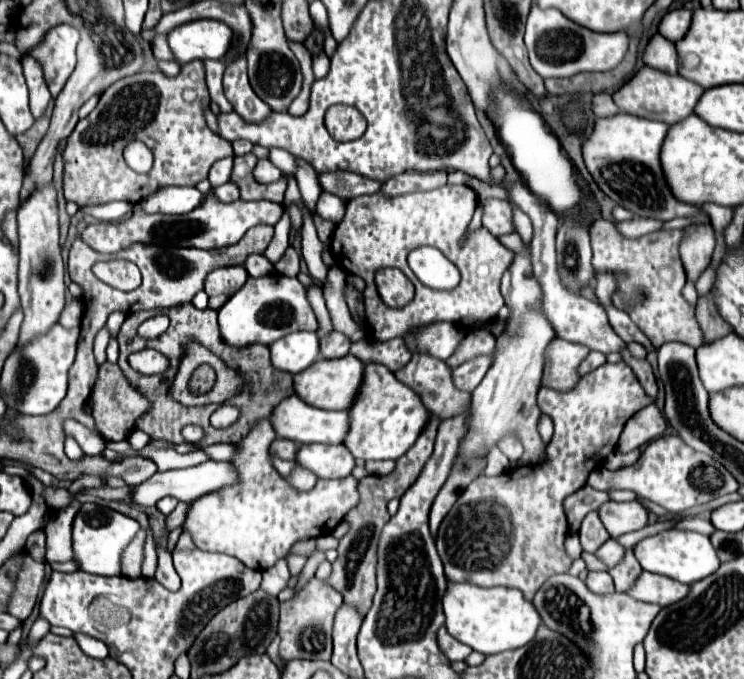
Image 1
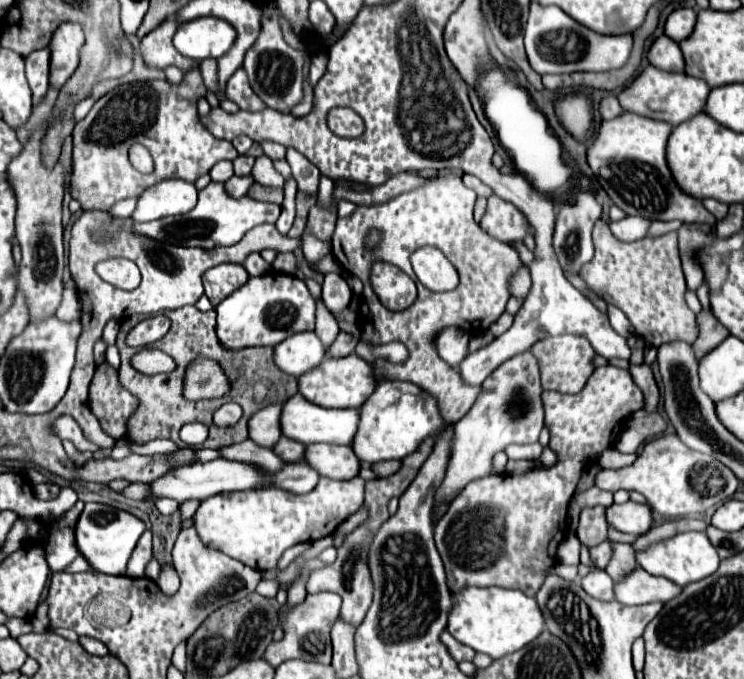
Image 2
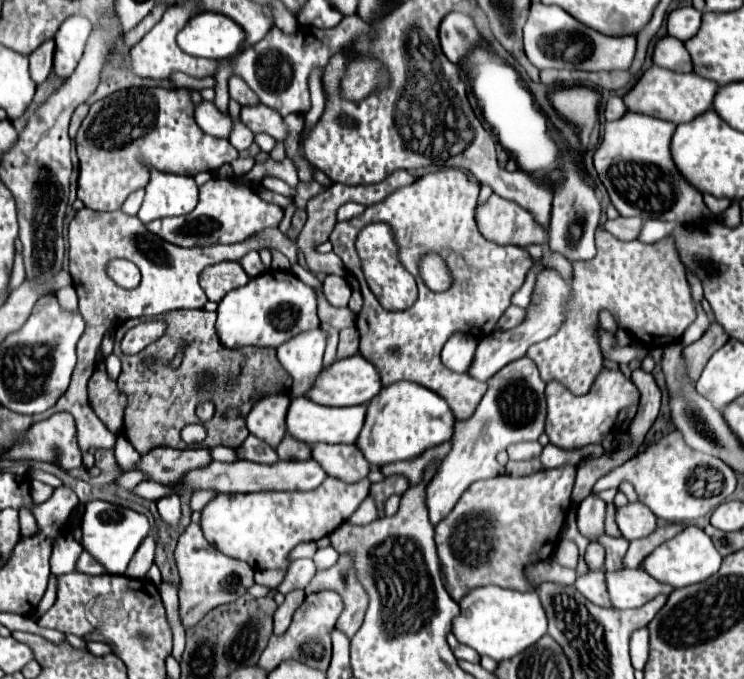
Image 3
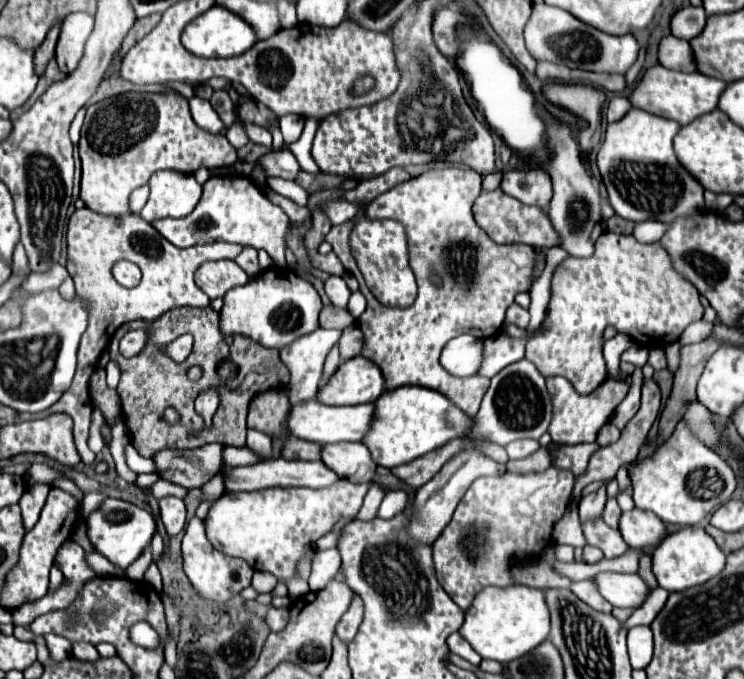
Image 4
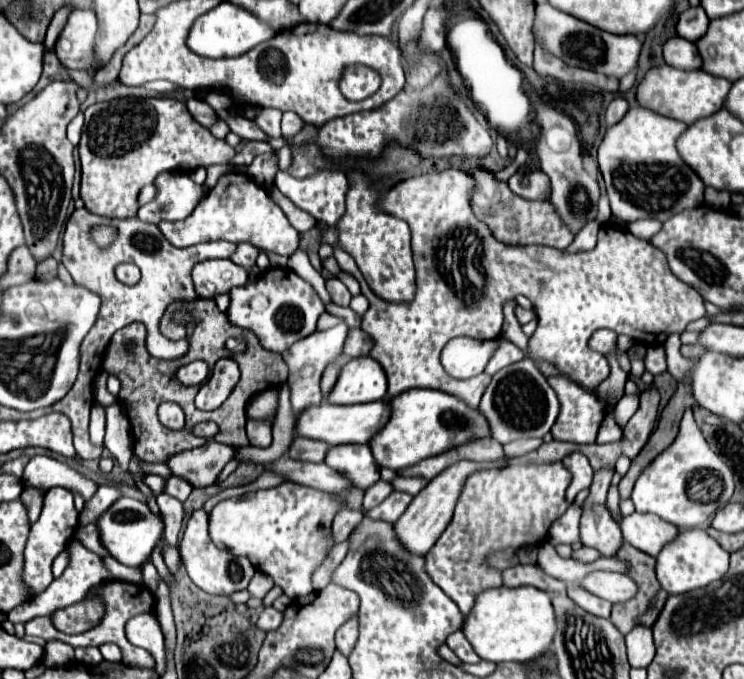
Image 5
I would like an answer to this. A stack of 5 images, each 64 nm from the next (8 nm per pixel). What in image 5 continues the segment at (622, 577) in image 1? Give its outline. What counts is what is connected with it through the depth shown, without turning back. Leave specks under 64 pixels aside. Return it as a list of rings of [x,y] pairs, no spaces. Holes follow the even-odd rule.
[[[594,506],[584,510],[580,520],[580,538],[584,546],[600,550],[602,556],[612,558],[622,548],[620,526],[612,520],[606,506]]]

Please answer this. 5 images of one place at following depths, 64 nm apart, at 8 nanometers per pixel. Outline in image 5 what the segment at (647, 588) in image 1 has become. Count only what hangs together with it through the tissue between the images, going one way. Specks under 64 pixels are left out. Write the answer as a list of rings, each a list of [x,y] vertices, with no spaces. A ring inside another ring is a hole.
[[[592,572],[584,580],[580,580],[578,584],[584,586],[588,592],[592,592],[612,604],[626,602],[636,596],[636,584],[634,584],[634,580],[630,580],[628,574]]]

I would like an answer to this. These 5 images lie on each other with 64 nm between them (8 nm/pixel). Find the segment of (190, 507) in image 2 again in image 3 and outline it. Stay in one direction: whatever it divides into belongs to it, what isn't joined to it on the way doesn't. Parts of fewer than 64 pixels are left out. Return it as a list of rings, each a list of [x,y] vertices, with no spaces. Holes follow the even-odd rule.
[[[196,492],[192,498],[190,498],[190,512],[200,512],[208,500],[212,500],[216,494],[214,492]]]

